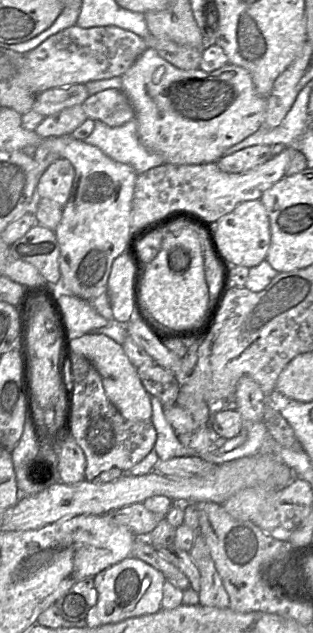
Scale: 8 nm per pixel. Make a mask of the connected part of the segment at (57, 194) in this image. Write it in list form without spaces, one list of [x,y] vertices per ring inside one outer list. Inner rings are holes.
[[[59,158],[42,173],[37,184],[38,195],[63,207],[69,199],[74,177],[75,169],[71,162]]]

